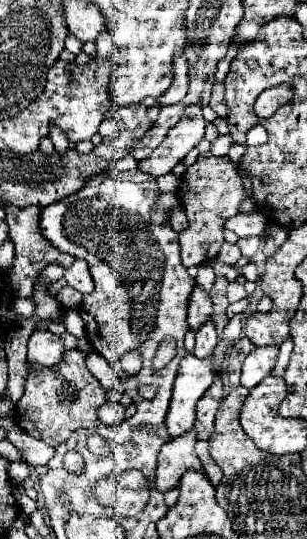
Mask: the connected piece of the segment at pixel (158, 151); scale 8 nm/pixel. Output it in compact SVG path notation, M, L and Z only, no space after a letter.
M188 105L182 119L168 131L164 141L150 153L150 157L138 163L138 171L152 177L170 173L172 167L180 163L188 155L188 151L192 151L202 141L204 127L206 121L202 117L202 107Z

